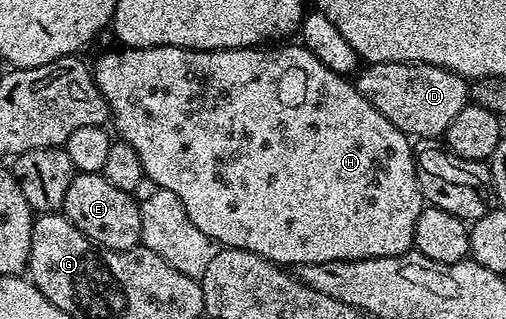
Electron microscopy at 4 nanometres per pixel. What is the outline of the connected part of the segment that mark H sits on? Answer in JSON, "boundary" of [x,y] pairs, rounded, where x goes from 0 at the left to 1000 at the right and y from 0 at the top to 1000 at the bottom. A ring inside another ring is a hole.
{"boundary":[[[543,138],[534,150],[506,150],[502,144],[486,144],[482,157],[368,157],[356,144],[296,144],[294,150],[233,150],[235,157],[219,157],[213,169],[198,176],[190,194],[184,194],[184,241],[192,276],[200,288],[200,301],[208,301],[211,317],[211,342],[215,348],[217,379],[227,382],[225,417],[233,423],[245,445],[253,445],[263,464],[263,476],[271,476],[271,502],[279,502],[279,527],[292,574],[300,586],[332,592],[356,621],[356,633],[366,668],[375,690],[405,734],[441,777],[460,784],[490,784],[518,809],[530,809],[561,840],[589,840],[601,834],[605,821],[648,821],[650,815],[729,815],[731,809],[759,809],[761,803],[785,803],[800,796],[820,768],[820,718],[824,715],[824,677],[836,661],[838,630],[836,608],[828,596],[828,567],[824,564],[824,539],[820,536],[820,473],[816,445],[806,423],[796,420],[777,389],[769,389],[769,376],[761,376],[761,364],[753,364],[753,351],[745,351],[745,339],[737,339],[737,326],[729,326],[729,313],[721,313],[721,301],[713,301],[713,288],[706,288],[700,254],[688,251],[680,235],[658,226],[650,213],[642,213],[642,201],[634,201],[634,188],[626,188],[626,176],[619,176],[619,163],[611,163],[595,138],[583,144],[567,144],[575,138]]]}

